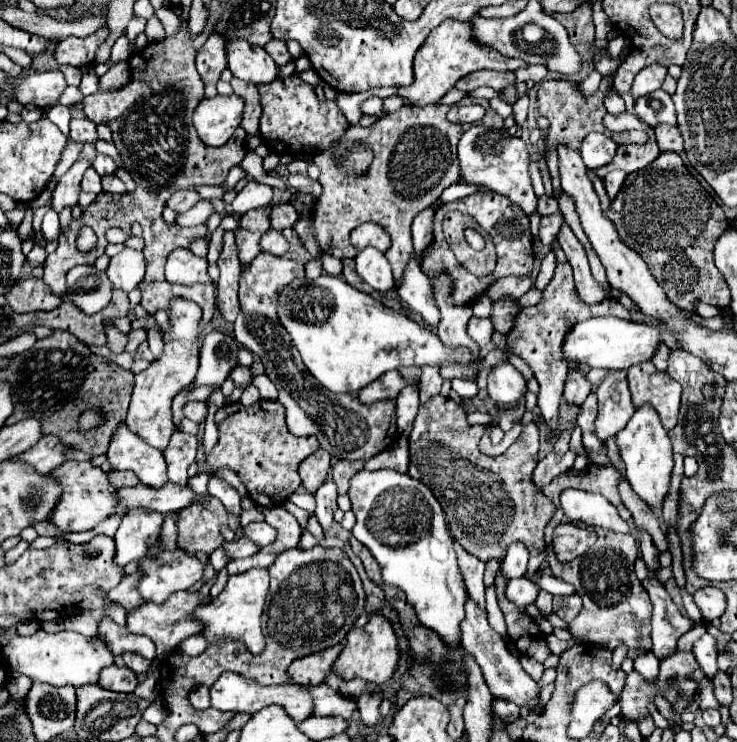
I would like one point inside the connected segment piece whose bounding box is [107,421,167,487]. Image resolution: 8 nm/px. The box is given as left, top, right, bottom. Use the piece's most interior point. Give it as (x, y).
(126, 449)

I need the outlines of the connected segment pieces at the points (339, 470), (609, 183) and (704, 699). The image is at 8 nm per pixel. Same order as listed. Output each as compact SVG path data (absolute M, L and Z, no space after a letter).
M339 461L335 467L333 467L333 481L337 483L337 489L339 489L339 495L345 495L347 489L349 489L349 481L351 477L361 471L365 465L365 461Z
M615 169L615 171L607 173L607 177L603 179L603 185L605 185L605 189L607 189L609 199L615 199L615 195L617 195L617 191L621 189L625 177L627 177L627 173L621 171L621 169Z
M701 669L695 671L695 681L701 685L699 693L695 695L695 701L699 703L699 707L701 707L701 709L719 709L719 703L717 703L717 699L713 697L713 685L711 685L711 681L701 673Z

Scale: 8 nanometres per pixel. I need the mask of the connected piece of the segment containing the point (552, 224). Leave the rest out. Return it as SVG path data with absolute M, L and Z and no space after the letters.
M561 213L541 217L541 229L539 229L539 233L541 233L541 243L545 247L549 247L557 239L557 233L559 233L561 225L563 225L563 215Z

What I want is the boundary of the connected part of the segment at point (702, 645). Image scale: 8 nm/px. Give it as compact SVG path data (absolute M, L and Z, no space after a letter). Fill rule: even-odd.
M709 633L701 635L695 643L693 643L693 655L699 663L699 667L703 669L705 675L715 677L717 669L717 639Z

